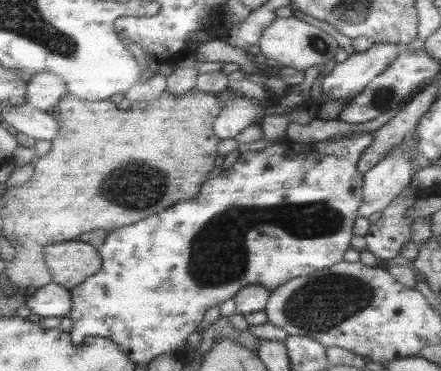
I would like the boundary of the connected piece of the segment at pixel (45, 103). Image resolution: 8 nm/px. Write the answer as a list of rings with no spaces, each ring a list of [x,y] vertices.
[[[40,72],[27,82],[24,102],[47,113],[54,110],[65,94],[65,85],[58,76],[50,72]]]

